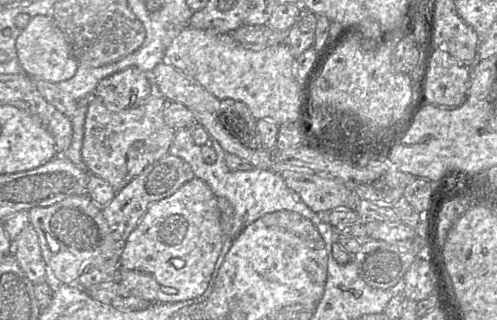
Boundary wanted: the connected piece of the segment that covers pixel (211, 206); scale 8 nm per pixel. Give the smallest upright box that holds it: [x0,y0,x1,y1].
[116,177,225,303]

